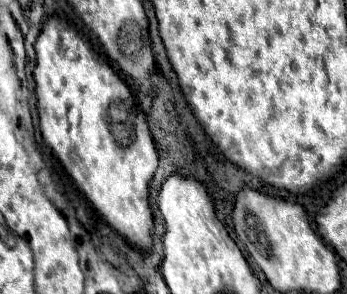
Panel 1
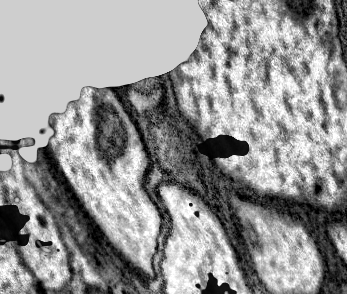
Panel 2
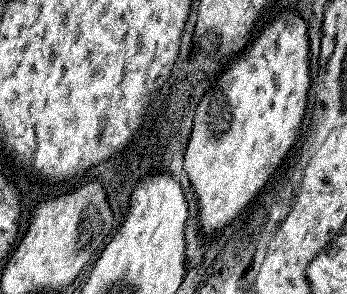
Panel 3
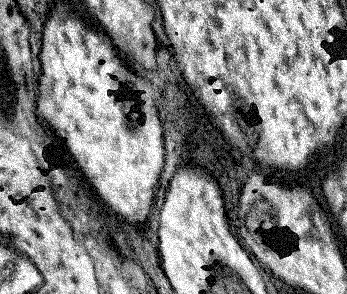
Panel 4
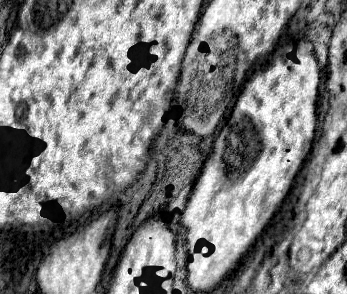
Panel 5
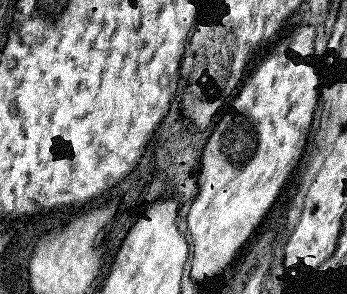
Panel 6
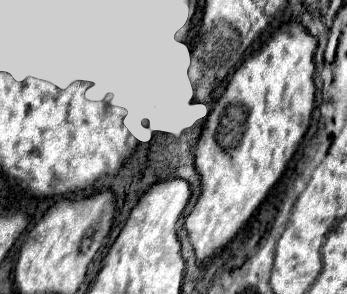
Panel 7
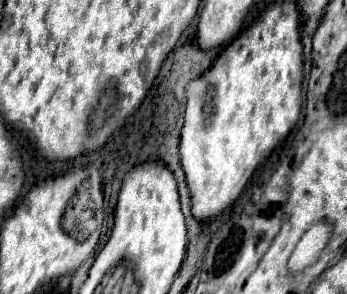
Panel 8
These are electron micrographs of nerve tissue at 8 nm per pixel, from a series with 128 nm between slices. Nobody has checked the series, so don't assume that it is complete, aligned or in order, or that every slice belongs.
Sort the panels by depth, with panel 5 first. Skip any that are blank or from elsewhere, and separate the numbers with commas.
5, 6, 2, 7, 1, 3, 4, 8

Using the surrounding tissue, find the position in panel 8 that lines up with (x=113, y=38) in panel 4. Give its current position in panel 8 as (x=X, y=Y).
(x=233, y=38)

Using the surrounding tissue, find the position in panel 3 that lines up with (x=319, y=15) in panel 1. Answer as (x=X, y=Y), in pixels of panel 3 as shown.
(x=27, y=15)

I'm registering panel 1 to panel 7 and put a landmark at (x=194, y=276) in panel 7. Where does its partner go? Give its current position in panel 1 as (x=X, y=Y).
(x=152, y=276)

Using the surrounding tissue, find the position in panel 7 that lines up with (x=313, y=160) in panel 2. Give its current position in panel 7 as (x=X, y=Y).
(x=33, y=160)

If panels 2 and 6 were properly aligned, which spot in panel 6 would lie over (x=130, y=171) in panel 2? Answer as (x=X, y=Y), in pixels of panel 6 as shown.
(x=216, y=171)

